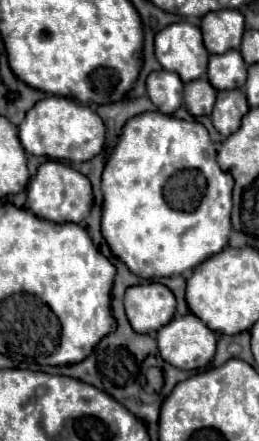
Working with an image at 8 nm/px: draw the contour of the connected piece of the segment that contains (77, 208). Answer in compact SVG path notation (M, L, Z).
M45 161L26 191L25 207L33 211L37 217L43 217L53 223L81 223L89 215L93 205L89 179L79 171L75 171L71 165L65 165L59 161Z

